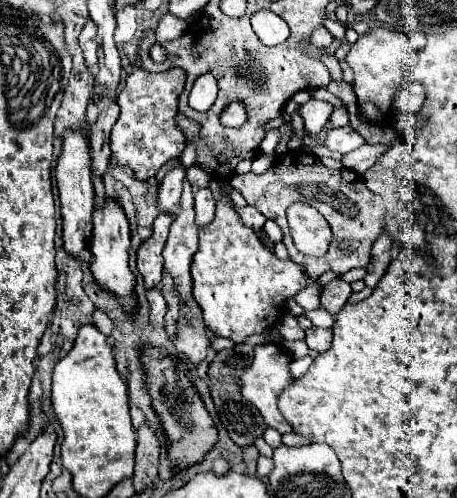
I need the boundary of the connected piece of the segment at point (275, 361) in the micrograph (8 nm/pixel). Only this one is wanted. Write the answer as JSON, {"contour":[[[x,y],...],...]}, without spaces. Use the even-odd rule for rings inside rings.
{"contour":[[[266,342],[266,344],[258,344],[258,346],[254,346],[254,362],[252,362],[252,366],[248,368],[248,372],[244,372],[240,378],[242,378],[242,396],[248,400],[248,402],[252,402],[258,410],[260,410],[260,414],[264,416],[264,422],[270,426],[270,428],[274,428],[274,430],[278,430],[280,434],[286,434],[286,432],[292,432],[292,428],[290,428],[290,424],[286,424],[286,420],[284,420],[284,416],[280,414],[280,410],[278,410],[278,396],[280,396],[280,392],[282,392],[282,388],[286,388],[286,386],[290,386],[290,382],[292,382],[292,376],[290,376],[290,356],[284,352],[284,348],[282,346],[278,346],[278,344],[274,344],[274,342]]]}

